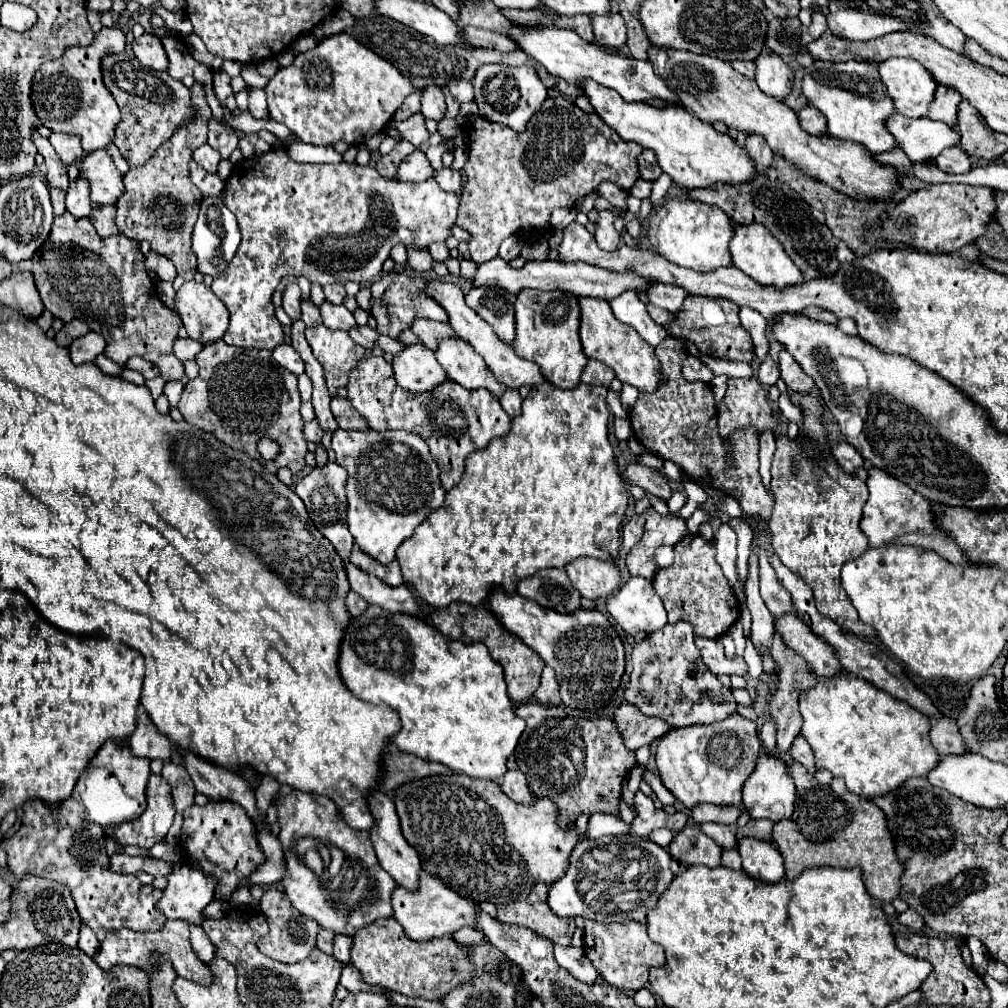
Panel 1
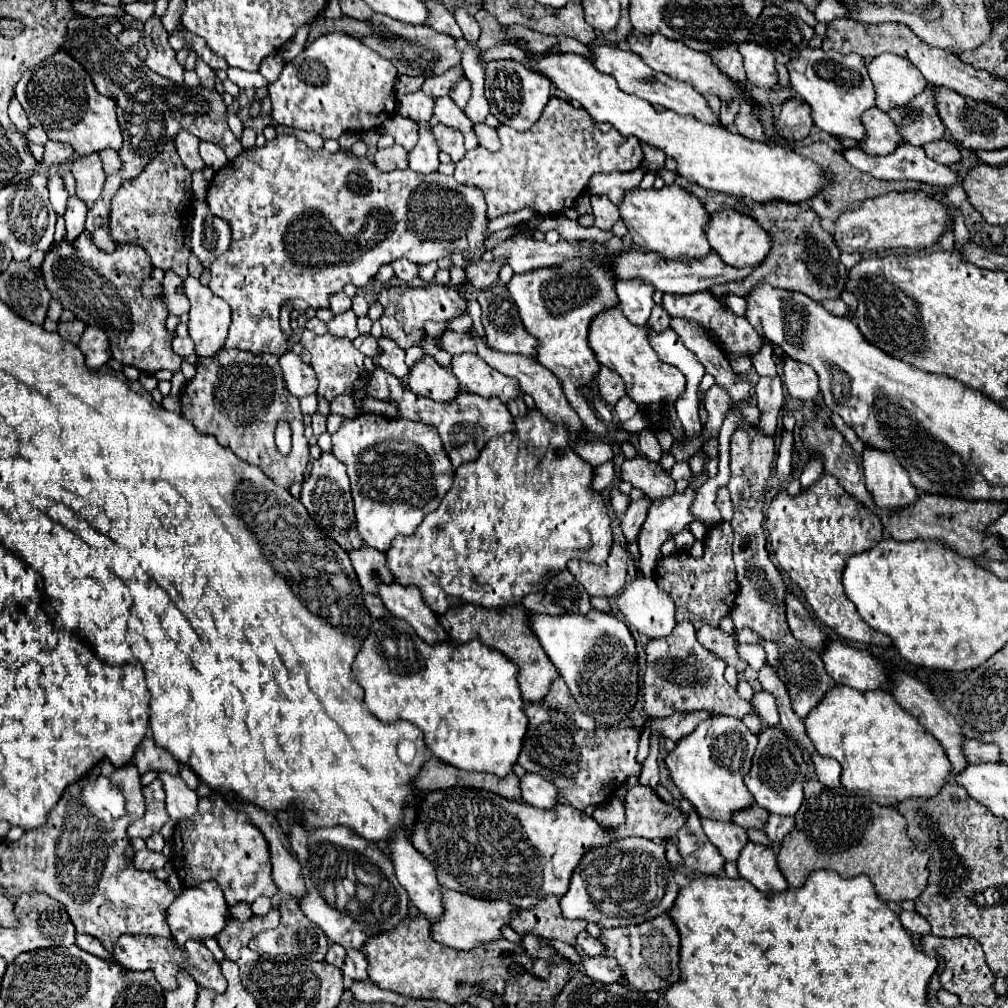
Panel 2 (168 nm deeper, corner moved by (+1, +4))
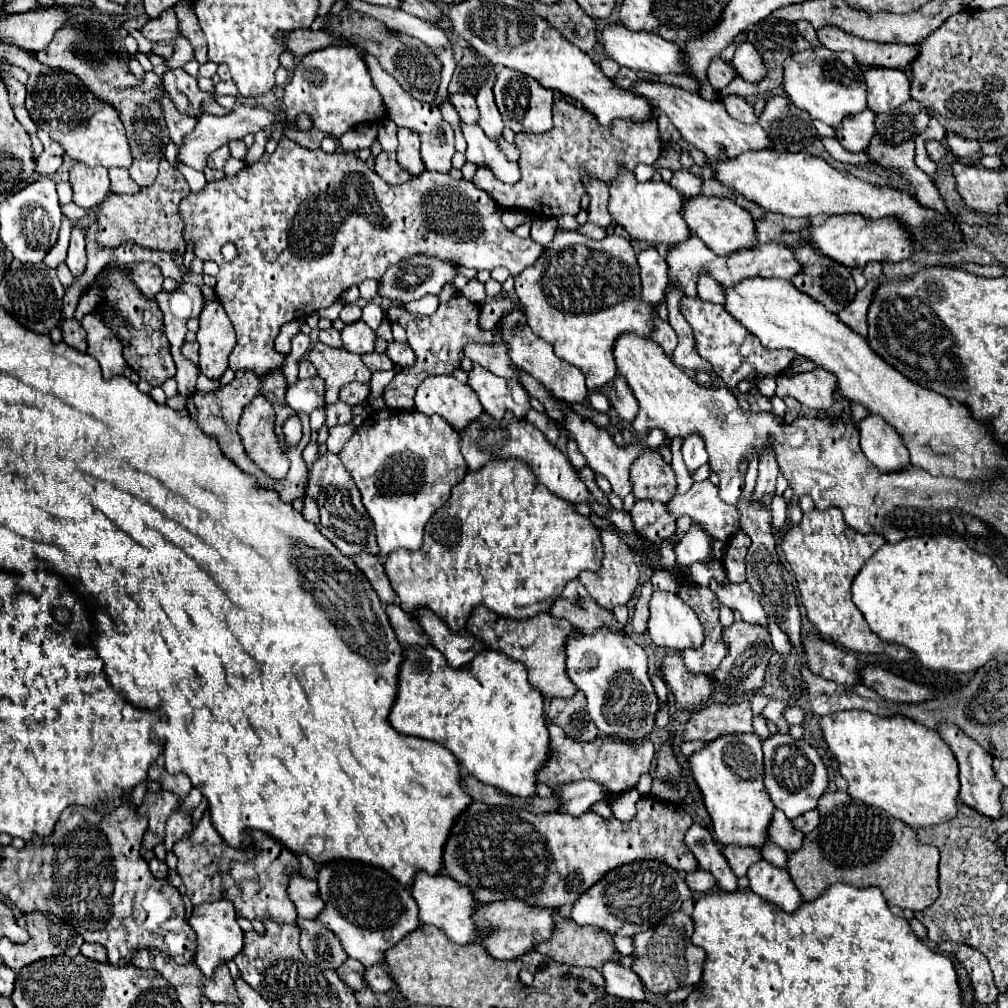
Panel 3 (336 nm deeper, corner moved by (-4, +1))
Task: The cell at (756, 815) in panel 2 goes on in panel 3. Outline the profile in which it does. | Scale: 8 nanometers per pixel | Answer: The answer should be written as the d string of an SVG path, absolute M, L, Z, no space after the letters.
M782 810L774 812L768 836L770 836L772 844L778 844L786 852L798 850L804 840L804 834L792 826L792 822L786 818L786 814L782 814Z

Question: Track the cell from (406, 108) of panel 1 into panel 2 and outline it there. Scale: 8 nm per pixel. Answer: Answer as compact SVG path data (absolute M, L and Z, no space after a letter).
M453 67L453 71L445 71L445 73L439 75L439 77L425 79L421 91L423 91L425 95L431 95L431 97L445 97L445 95L449 95L453 83L457 83L457 79L461 79L461 77L463 77L461 67Z

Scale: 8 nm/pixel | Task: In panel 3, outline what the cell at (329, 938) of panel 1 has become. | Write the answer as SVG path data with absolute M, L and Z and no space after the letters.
M348 958L336 972L338 976L354 990L354 992L360 992L364 986L366 986L366 980L364 980L364 966L358 962L358 960L352 960Z

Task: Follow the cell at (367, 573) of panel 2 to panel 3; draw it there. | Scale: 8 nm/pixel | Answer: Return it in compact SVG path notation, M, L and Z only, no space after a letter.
M356 554L356 556L352 556L352 560L362 570L362 574L370 580L370 584L376 590L376 594L380 596L380 600L386 604L394 604L396 594L394 594L388 578L386 578L382 560L378 556L372 556L372 554Z

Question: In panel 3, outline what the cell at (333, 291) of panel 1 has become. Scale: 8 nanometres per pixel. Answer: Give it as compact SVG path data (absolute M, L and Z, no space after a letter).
M344 304L342 312L340 312L340 318L344 324L354 324L362 318L362 310L358 304Z

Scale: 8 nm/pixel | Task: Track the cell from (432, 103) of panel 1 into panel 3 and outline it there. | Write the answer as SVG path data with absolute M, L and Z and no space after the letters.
M462 124L464 138L468 142L466 150L466 160L480 166L488 168L500 182L514 184L520 180L520 168L516 162L510 162L504 152L498 148L496 142L490 142L486 134L482 132L480 126L466 126Z

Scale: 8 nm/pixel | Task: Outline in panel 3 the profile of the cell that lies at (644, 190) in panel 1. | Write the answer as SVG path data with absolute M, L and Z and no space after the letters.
M678 170L674 172L672 180L670 180L670 186L676 188L684 198L690 198L690 196L698 196L700 190L702 190L702 178L686 172L686 170Z

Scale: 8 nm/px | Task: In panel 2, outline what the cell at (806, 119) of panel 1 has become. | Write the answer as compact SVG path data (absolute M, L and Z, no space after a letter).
M799 97L787 99L781 107L779 117L773 119L773 123L775 123L777 137L789 139L789 141L805 139L813 127L811 107Z

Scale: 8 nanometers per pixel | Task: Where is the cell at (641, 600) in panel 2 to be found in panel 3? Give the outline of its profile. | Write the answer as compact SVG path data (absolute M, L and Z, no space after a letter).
M672 592L652 594L648 634L654 646L678 652L686 648L700 648L704 642L704 628L696 614Z

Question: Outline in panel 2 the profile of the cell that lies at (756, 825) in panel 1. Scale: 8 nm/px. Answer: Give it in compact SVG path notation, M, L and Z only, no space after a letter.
M769 815L769 819L767 819L767 823L765 823L763 831L765 831L765 835L769 837L769 841L771 841L771 843L781 845L783 837L793 829L793 825L795 825L795 817Z

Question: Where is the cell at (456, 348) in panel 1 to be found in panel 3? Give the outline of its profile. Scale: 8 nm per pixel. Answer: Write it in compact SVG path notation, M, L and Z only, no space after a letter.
M476 364L468 374L468 384L478 394L484 412L496 420L502 420L506 412L512 412L516 418L524 418L530 410L530 396L520 380L500 378Z

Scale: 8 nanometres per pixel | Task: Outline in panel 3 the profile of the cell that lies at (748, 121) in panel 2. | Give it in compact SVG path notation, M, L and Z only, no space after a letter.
M736 94L724 96L722 104L724 104L726 112L728 112L732 118L736 118L736 120L740 120L740 122L746 122L746 124L756 122L756 114L754 114L752 106L748 106L742 96L736 96Z

